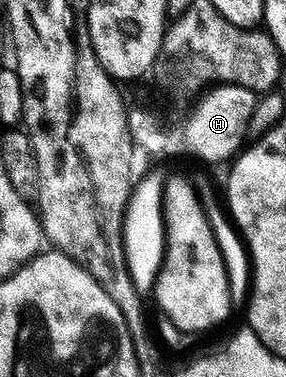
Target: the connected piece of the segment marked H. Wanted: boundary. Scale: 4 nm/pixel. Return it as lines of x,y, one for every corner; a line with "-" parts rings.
222,83
208,88
190,106
194,107
190,109
189,116
181,127
181,139
185,142
186,149
205,163
228,164
242,150
246,142
245,130
258,98
258,92
234,83

